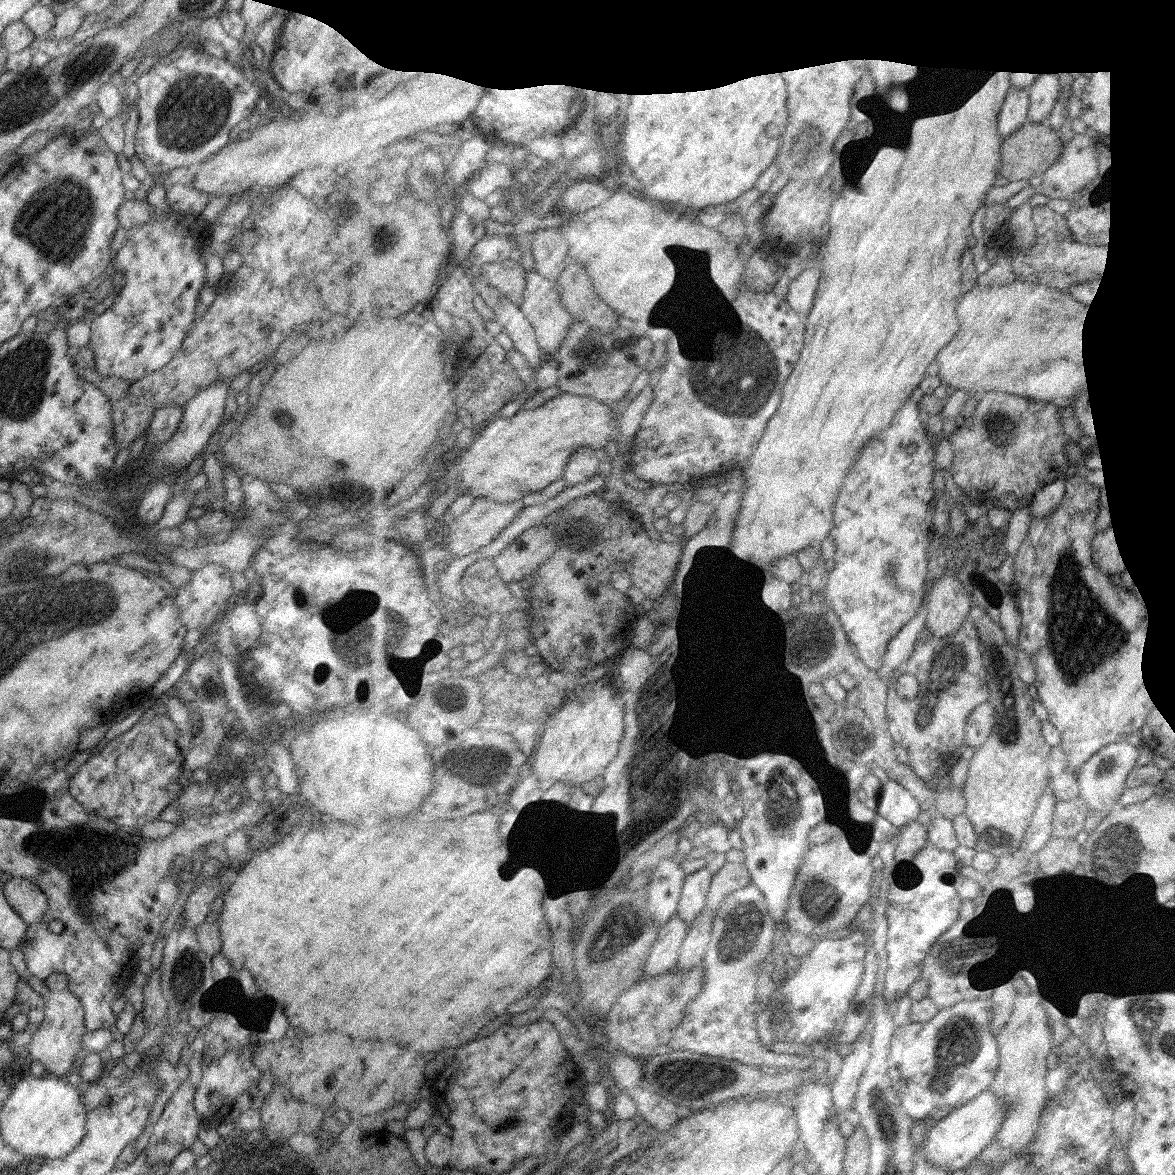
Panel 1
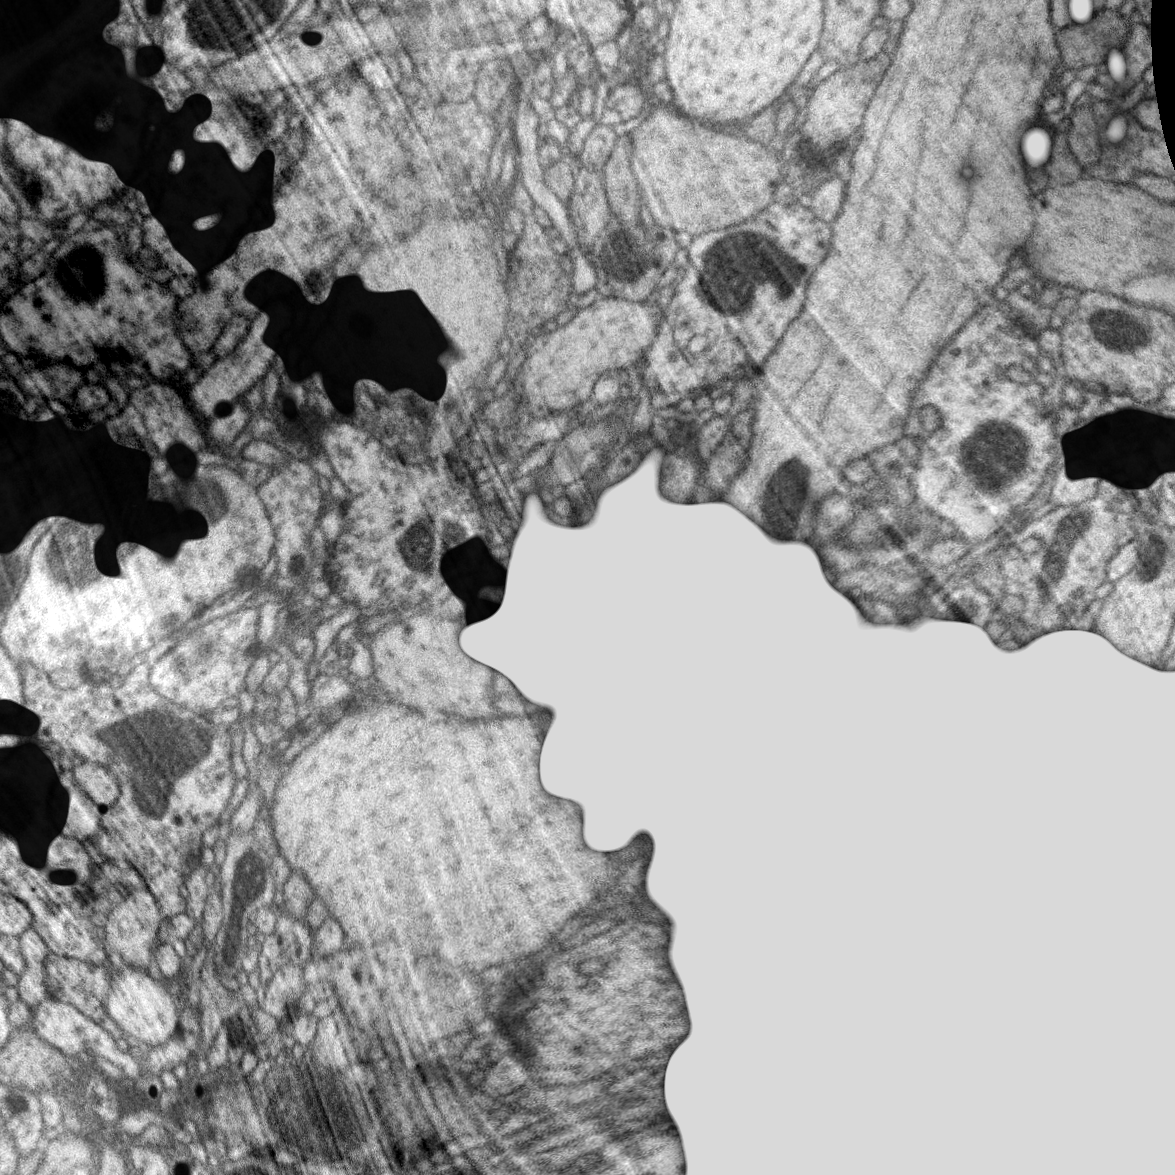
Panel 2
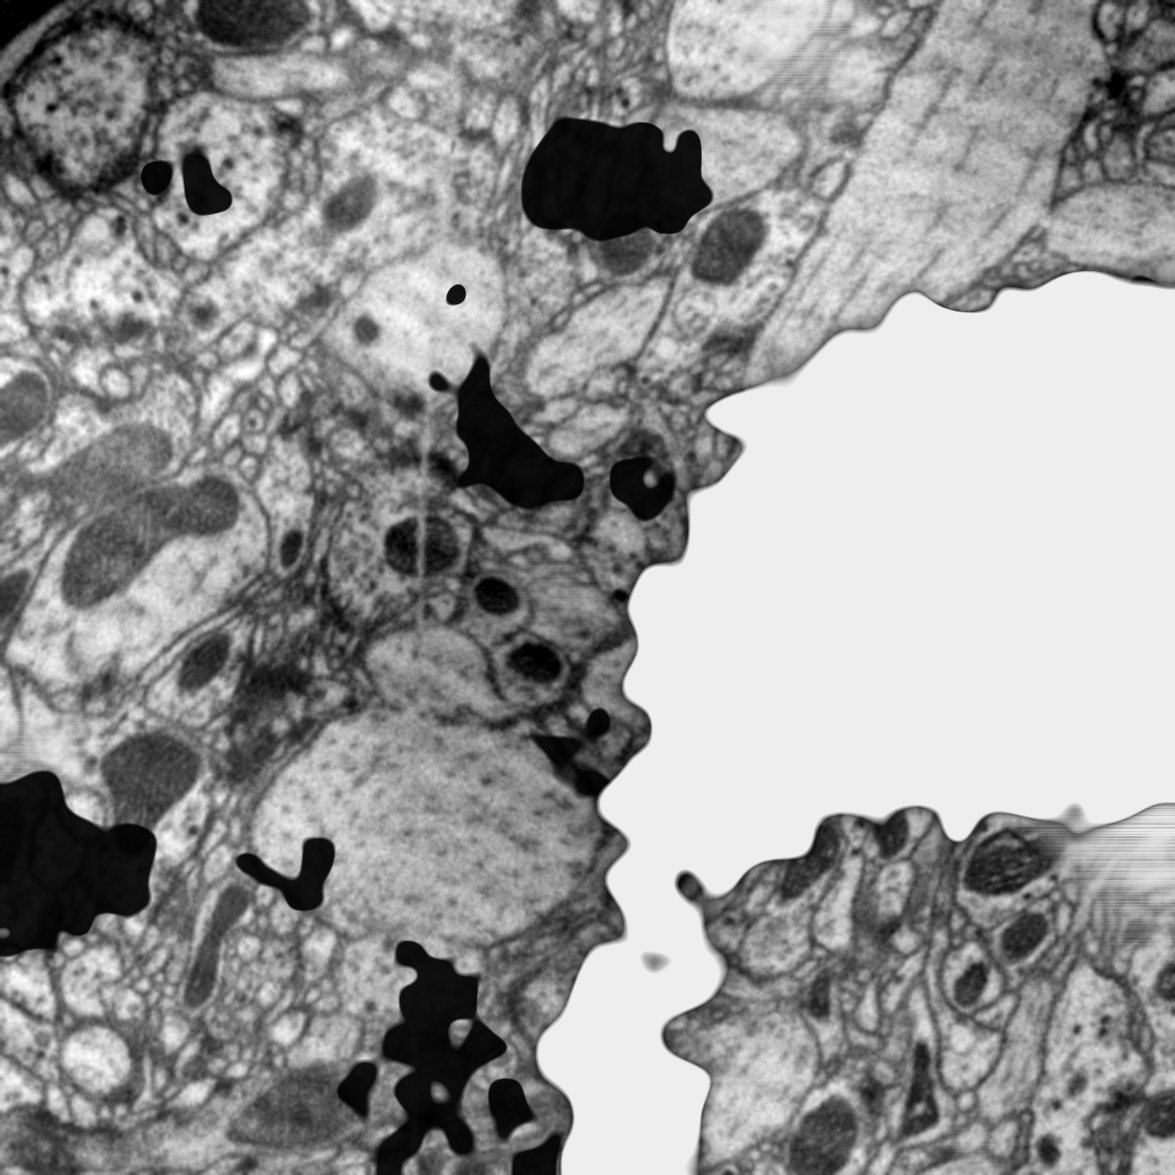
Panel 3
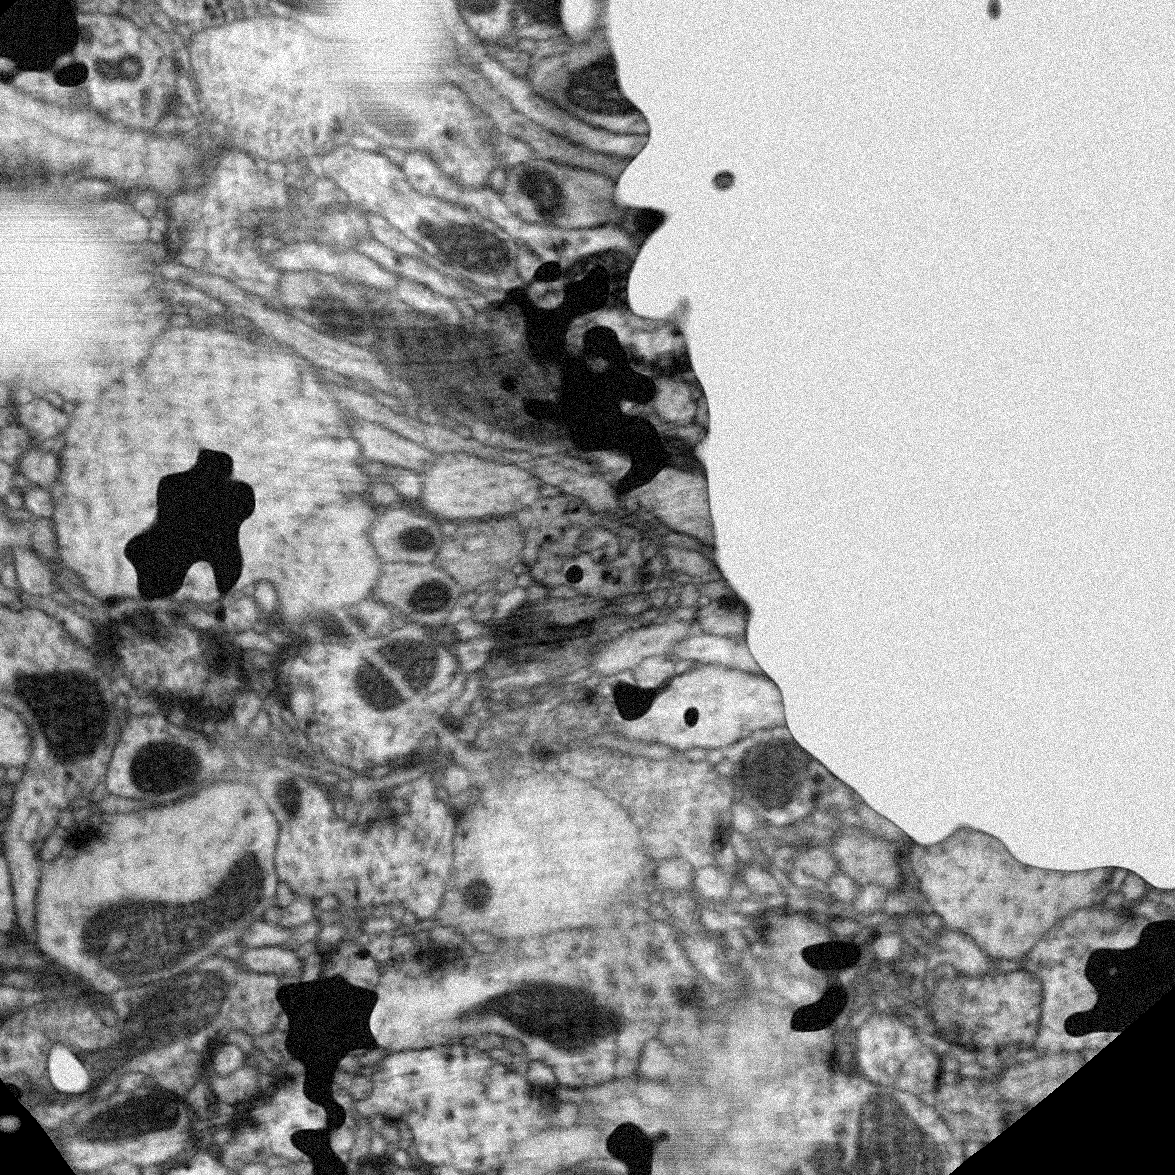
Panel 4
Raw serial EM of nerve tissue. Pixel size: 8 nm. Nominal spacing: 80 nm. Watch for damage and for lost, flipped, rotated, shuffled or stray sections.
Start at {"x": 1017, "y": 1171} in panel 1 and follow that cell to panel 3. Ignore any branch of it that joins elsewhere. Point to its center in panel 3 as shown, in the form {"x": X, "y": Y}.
{"x": 1003, "y": 1144}

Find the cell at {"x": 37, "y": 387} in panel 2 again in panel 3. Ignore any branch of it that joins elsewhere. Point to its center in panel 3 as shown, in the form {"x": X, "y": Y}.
{"x": 83, "y": 371}

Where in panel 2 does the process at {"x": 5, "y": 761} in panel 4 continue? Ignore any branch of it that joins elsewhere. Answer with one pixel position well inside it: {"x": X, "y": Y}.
{"x": 95, "y": 781}

